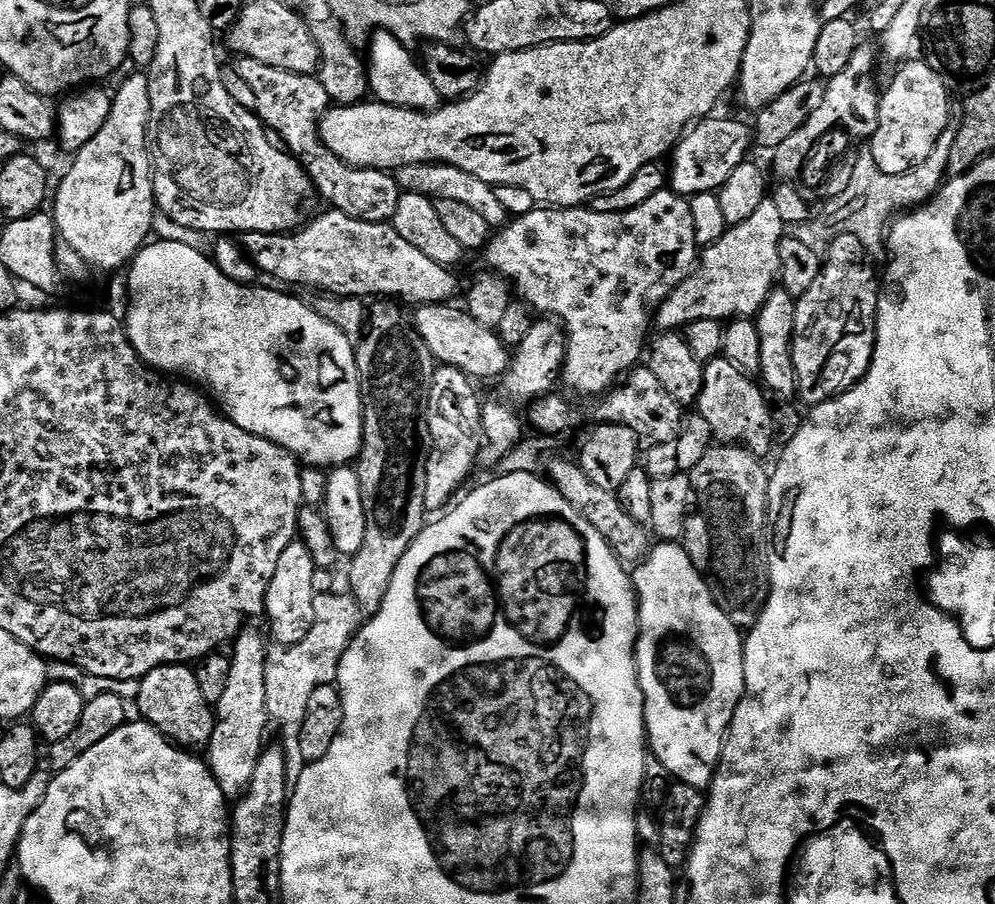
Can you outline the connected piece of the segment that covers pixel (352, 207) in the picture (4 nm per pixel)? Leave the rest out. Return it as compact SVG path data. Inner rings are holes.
M243 58L235 65L236 72L254 90L255 113L260 121L273 133L280 135L279 143L300 161L308 172L312 187L321 201L329 200L335 211L362 222L387 224L402 195L400 184L392 172L380 172L376 168L355 168L333 154L320 141L320 118L328 111L330 101L326 90L315 75L299 76L254 62L254 58ZM240 63L240 64L239 64ZM273 128L273 129L272 129ZM324 199L324 200L323 200Z

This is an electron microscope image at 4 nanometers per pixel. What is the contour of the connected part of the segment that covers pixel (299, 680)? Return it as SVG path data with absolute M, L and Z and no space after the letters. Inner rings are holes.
M321 591L314 598L314 626L310 626L310 634L306 634L306 638L302 638L302 642L297 644L290 644L287 646L277 647L275 650L269 651L268 661L266 662L266 706L268 707L268 719L273 725L276 724L280 727L280 740L279 743L282 745L284 750L284 757L288 759L286 762L286 770L288 771L289 781L296 781L299 776L304 775L304 769L306 767L304 759L302 758L302 749L298 747L298 734L302 734L302 722L306 718L306 706L310 703L310 694L314 694L314 690L318 690L318 686L326 686L327 684L336 684L338 677L341 675L340 663L342 658L346 654L346 650L350 646L350 642L356 636L356 633L360 631L362 625L365 623L366 617L361 612L358 602L350 594L344 596L340 592L324 592Z

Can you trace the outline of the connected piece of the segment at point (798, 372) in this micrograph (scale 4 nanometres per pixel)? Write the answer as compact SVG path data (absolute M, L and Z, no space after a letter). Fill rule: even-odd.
M842 234L831 241L828 256L823 261L814 286L796 302L796 321L792 335L794 354L794 374L796 375L796 394L801 405L815 406L833 400L843 392L848 392L868 373L872 365L872 355L876 349L876 311L880 297L881 281L872 265L873 257L850 234Z

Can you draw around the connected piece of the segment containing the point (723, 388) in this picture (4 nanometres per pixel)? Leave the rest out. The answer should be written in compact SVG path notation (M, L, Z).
M717 358L704 365L698 412L710 424L717 441L747 448L749 452L765 454L771 450L772 440L777 439L776 427L766 406L765 389L726 359Z

